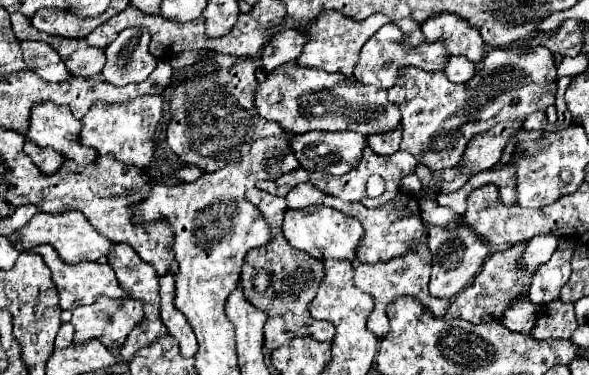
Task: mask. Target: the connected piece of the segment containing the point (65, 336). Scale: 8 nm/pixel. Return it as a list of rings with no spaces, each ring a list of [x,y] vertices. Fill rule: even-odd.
[[[65,322],[65,324],[61,324],[61,328],[59,328],[55,346],[57,346],[57,348],[65,348],[65,346],[69,346],[69,344],[73,344],[73,324]]]

